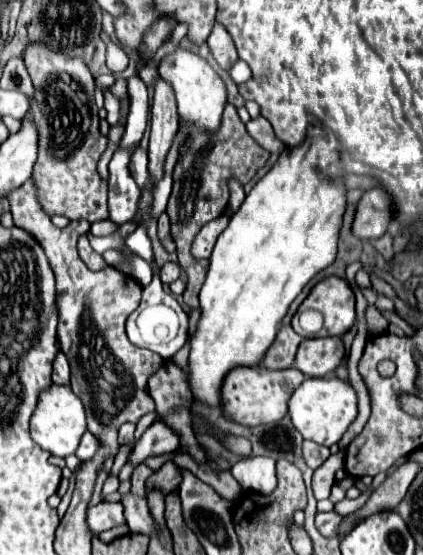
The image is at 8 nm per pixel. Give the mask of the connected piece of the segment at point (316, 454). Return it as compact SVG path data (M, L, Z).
M304 441L302 457L304 457L304 461L306 461L306 465L310 469L316 469L318 465L322 465L330 457L330 449L328 447L320 447L318 443L312 443L312 441Z

